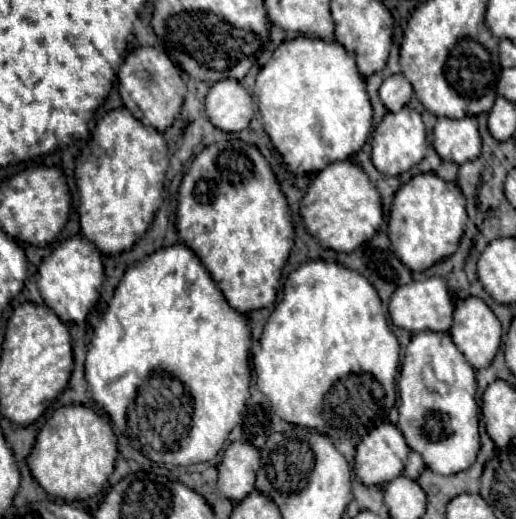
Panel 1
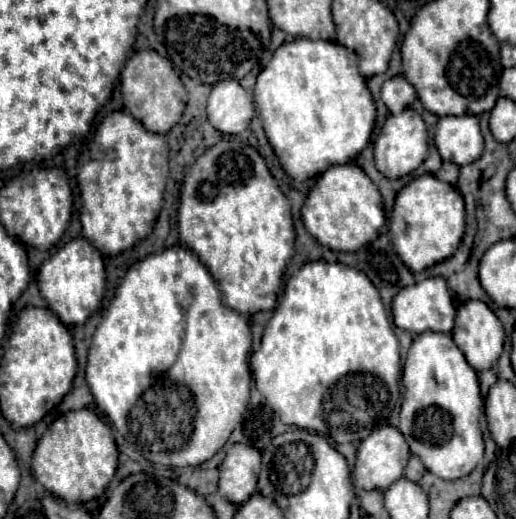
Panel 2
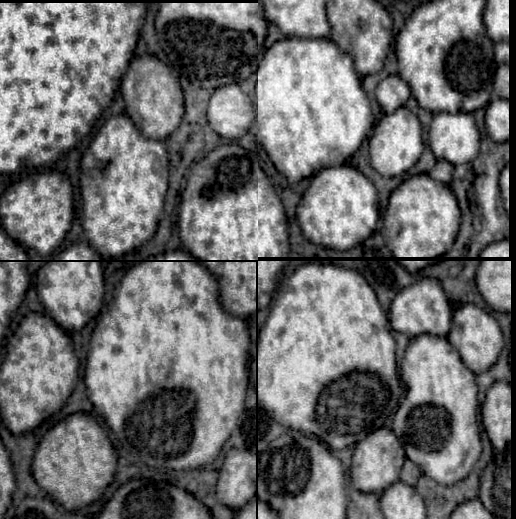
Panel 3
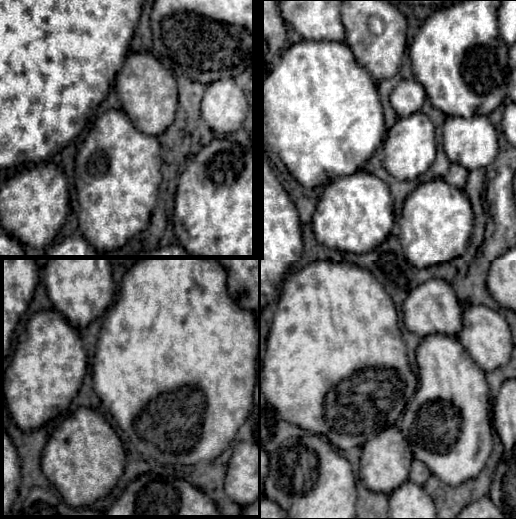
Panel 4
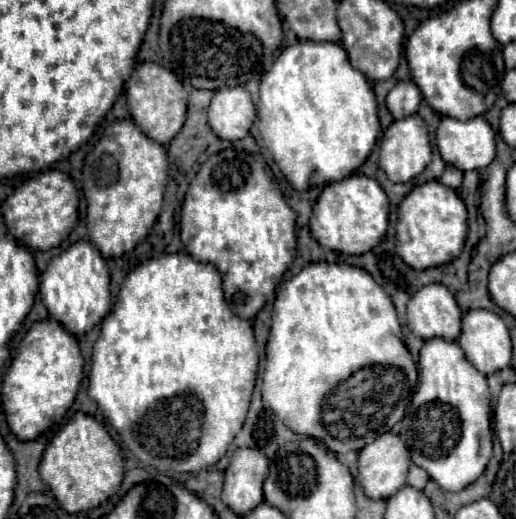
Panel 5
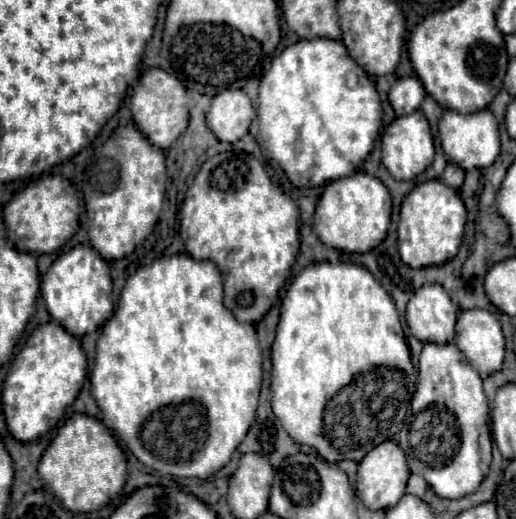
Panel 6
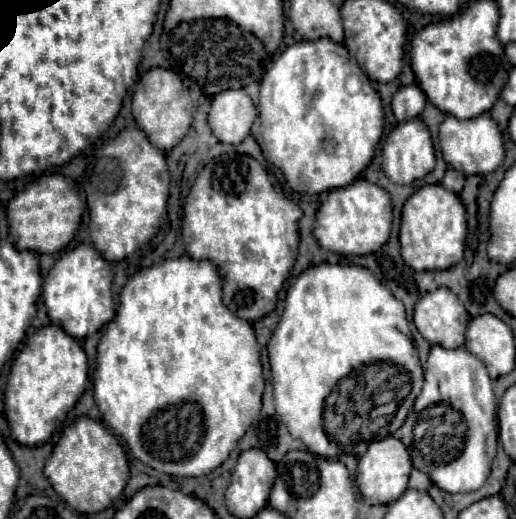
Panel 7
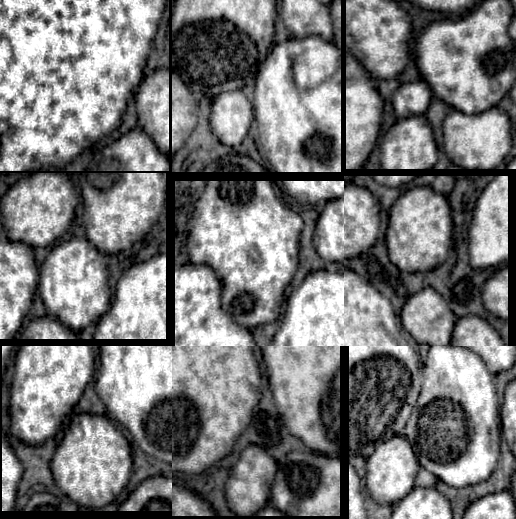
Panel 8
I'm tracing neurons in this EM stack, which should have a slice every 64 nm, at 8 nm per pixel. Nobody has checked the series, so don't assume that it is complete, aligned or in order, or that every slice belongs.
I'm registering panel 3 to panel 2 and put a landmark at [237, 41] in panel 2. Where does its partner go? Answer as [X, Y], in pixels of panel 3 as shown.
[237, 43]

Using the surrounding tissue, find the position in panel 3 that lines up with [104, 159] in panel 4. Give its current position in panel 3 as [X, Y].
[111, 166]

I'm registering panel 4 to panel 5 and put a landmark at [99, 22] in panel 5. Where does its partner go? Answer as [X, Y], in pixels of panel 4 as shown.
[92, 17]

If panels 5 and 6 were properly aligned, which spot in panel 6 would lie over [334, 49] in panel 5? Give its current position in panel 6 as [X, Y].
[332, 46]

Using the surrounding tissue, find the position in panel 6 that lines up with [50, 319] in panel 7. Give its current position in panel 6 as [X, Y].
[51, 319]

